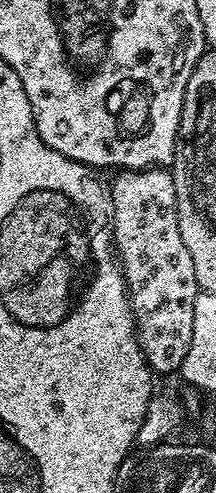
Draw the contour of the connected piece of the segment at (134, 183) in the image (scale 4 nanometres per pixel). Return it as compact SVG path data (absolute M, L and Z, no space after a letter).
M147 168L123 170L113 178L108 189L114 249L126 281L138 343L155 375L181 371L188 344L192 344L192 320L200 291L192 256L180 236L173 173L166 168Z

